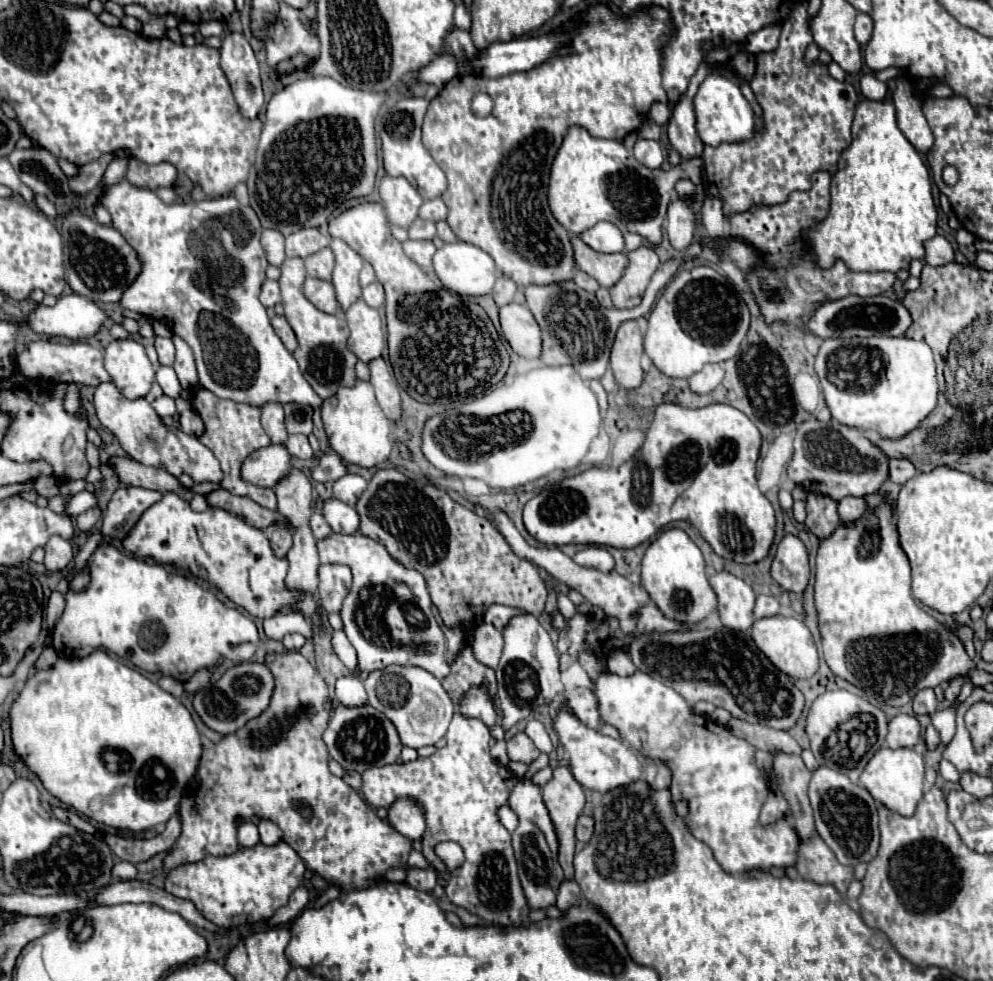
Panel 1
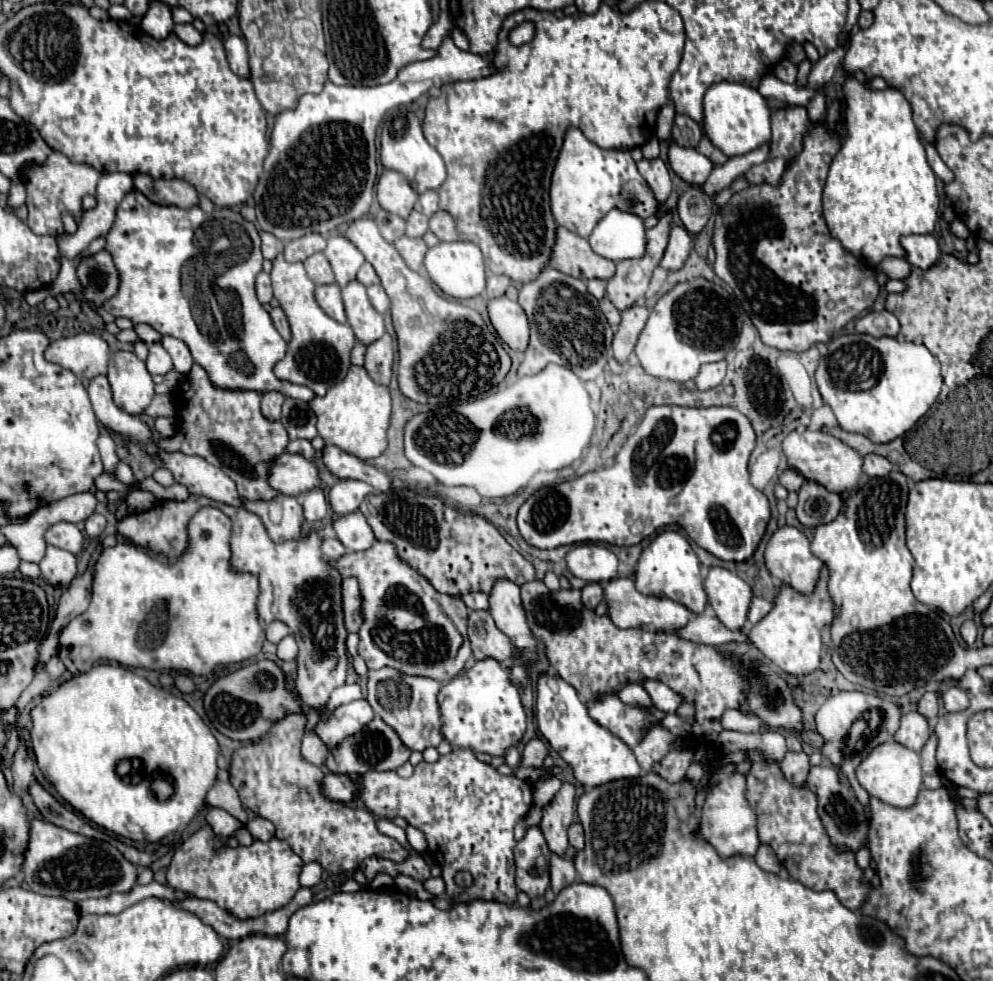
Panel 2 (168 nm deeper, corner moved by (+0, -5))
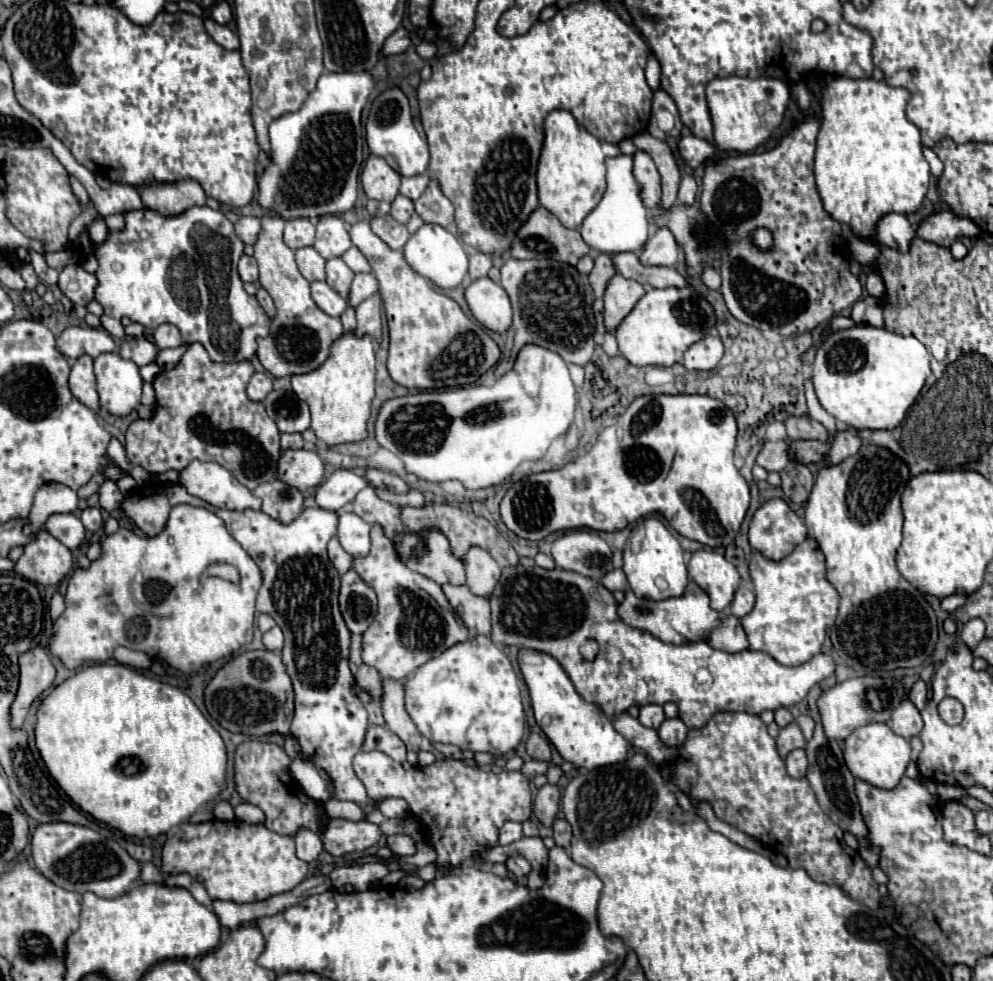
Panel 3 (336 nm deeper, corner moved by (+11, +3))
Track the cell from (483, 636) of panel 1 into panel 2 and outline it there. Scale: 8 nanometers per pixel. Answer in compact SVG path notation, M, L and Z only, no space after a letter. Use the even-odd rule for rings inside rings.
M487 610L469 612L469 640L477 660L495 658L499 662L505 662L513 654L509 638L495 626Z

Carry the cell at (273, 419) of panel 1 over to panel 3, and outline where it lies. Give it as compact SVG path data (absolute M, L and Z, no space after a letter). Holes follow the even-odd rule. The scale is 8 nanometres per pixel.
M254 374L248 384L248 398L254 402L262 402L272 392L272 380L266 374Z

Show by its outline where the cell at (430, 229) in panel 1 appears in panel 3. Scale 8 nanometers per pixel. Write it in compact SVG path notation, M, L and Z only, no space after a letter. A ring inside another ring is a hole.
M398 194L396 200L392 202L390 216L392 216L396 222L400 222L400 224L408 224L408 220L410 220L412 214L414 214L414 204L412 204L412 200L406 198L406 196L402 196L402 194Z

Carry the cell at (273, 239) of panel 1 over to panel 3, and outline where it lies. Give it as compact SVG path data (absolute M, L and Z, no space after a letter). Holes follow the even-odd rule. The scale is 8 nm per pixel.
M242 216L236 222L236 230L238 230L238 236L244 240L244 244L254 244L258 240L258 234L260 234L262 226L260 226L260 220L258 218Z

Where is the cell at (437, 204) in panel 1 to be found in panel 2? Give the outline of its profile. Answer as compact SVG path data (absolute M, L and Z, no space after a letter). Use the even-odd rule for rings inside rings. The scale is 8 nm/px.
M427 190L425 194L419 194L419 200L417 200L415 210L423 212L425 216L431 216L433 212L437 212L439 210L439 196L437 196L437 192Z

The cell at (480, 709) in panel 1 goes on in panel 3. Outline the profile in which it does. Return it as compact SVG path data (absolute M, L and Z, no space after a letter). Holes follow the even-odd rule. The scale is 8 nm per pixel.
M488 636L460 642L420 666L406 680L406 710L430 742L454 744L460 750L506 754L524 734L518 678L508 656Z

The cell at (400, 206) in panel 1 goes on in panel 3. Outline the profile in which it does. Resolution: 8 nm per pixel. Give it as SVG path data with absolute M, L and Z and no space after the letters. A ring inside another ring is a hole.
M370 156L366 160L360 180L362 180L362 188L368 198L394 202L394 198L398 196L398 190L400 190L402 176L394 168L390 168L384 158Z

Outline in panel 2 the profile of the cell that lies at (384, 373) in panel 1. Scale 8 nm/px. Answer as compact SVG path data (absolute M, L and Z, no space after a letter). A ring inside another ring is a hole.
M387 332L377 342L371 342L367 346L365 368L377 382L389 384L393 376L393 340Z

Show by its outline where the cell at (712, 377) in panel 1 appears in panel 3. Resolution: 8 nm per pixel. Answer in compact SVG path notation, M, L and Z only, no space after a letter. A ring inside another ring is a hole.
M716 336L704 338L702 342L696 342L686 350L684 354L684 366L688 370L714 370L722 358L724 346L722 340Z

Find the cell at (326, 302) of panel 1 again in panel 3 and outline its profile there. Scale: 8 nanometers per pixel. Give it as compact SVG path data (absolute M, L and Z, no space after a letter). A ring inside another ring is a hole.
M312 282L310 290L316 306L328 316L340 316L348 308L348 302L340 294L336 294L326 282Z

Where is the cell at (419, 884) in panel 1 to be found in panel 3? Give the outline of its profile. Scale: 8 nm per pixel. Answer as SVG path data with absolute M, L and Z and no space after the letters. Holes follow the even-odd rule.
M394 834L394 836L388 836L388 842L386 846L396 854L396 856L412 856L416 852L416 846L414 846L414 840L410 836L404 836L404 834Z

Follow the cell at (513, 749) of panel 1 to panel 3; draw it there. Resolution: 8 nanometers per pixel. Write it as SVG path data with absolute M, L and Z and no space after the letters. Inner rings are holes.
M532 732L526 740L526 752L534 760L550 760L550 742L548 742L548 738L544 734Z

